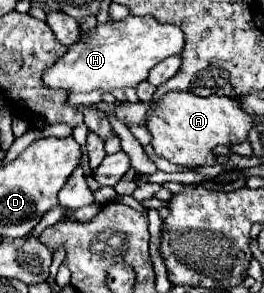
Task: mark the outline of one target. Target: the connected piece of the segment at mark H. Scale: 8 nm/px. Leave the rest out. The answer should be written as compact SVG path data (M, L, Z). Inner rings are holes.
M128 16L120 22L96 24L88 36L68 46L66 54L44 70L44 86L64 90L68 94L94 92L94 90L124 90L136 88L148 78L148 72L168 56L180 54L184 48L184 34L178 26L158 22L152 16Z

